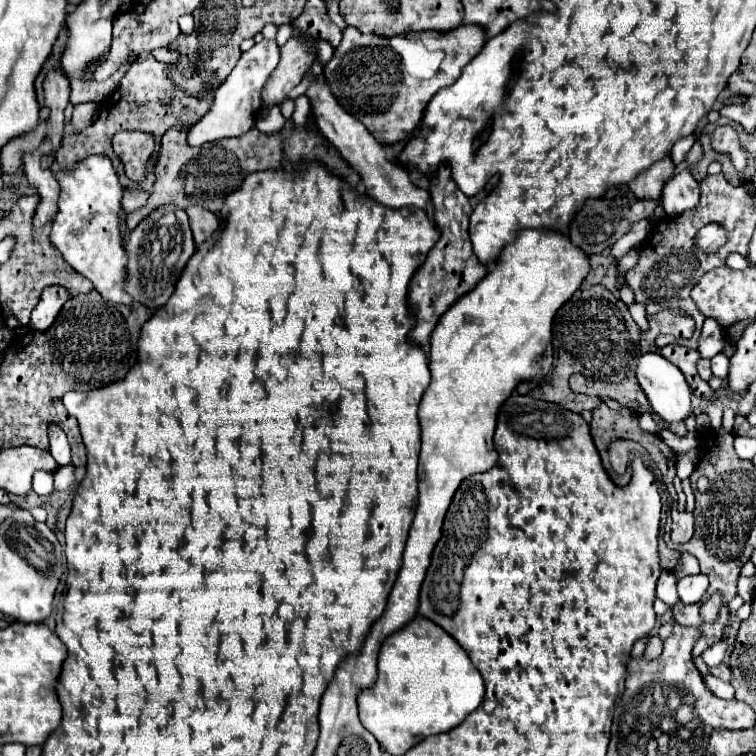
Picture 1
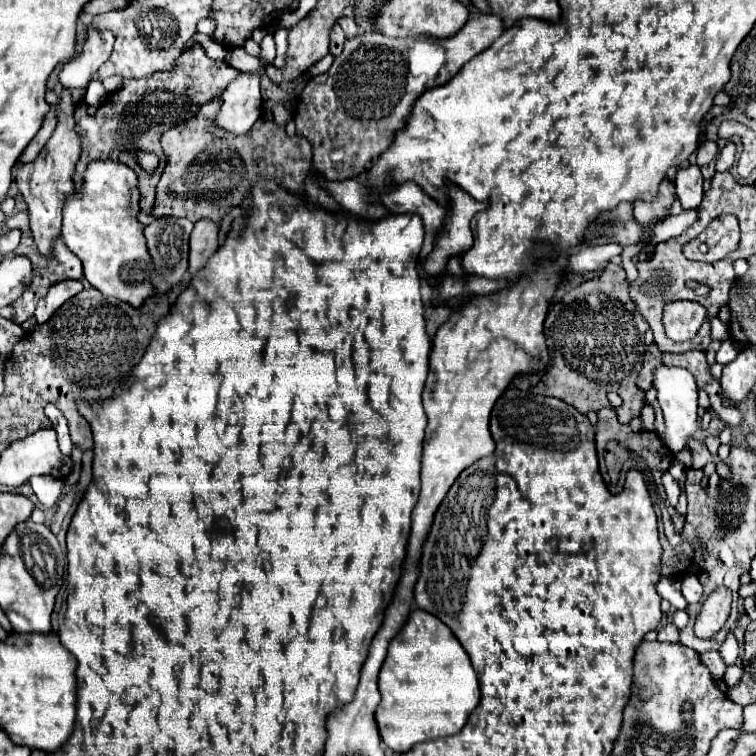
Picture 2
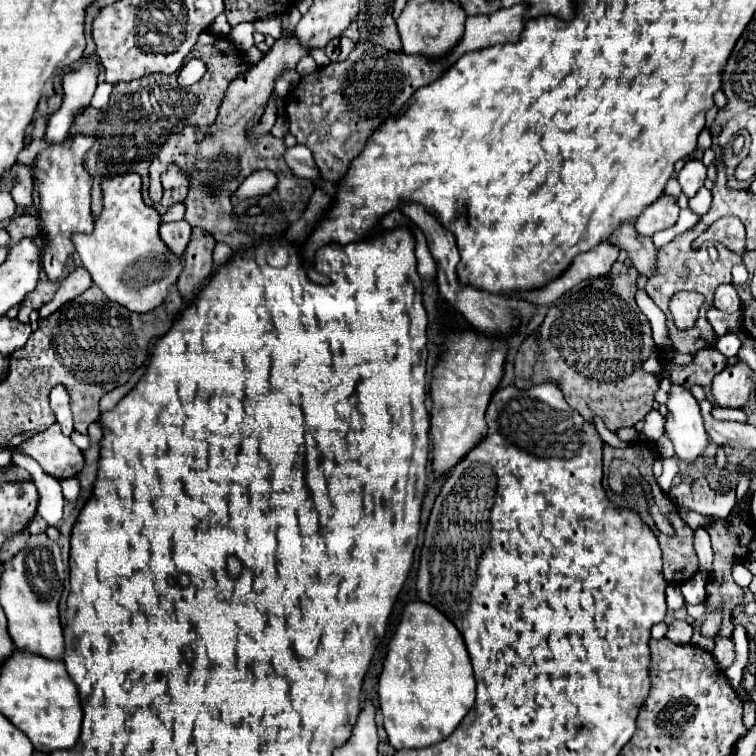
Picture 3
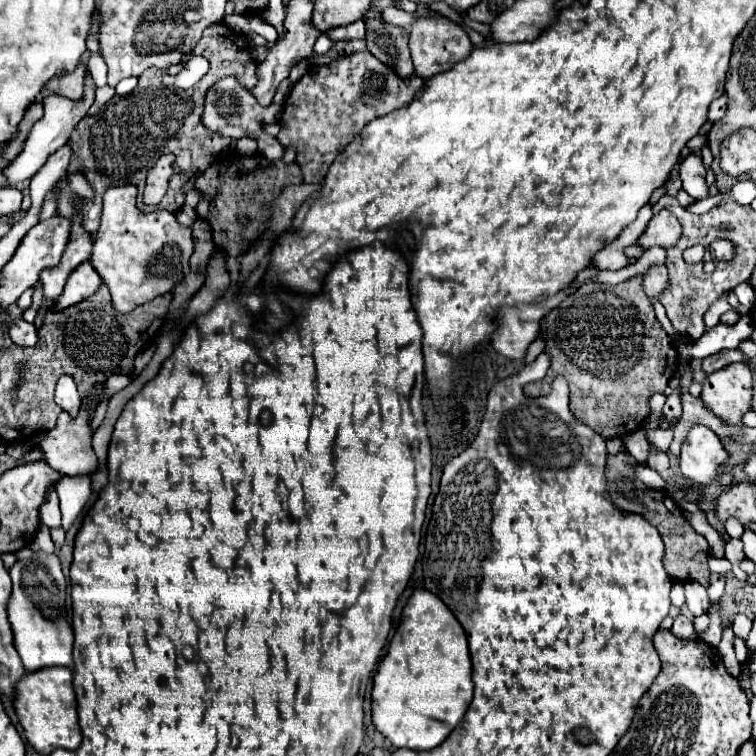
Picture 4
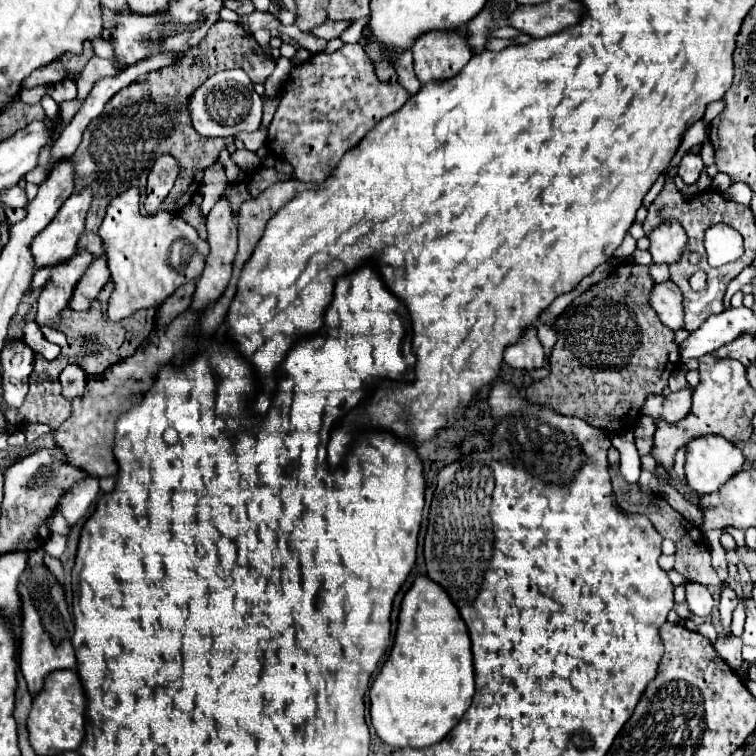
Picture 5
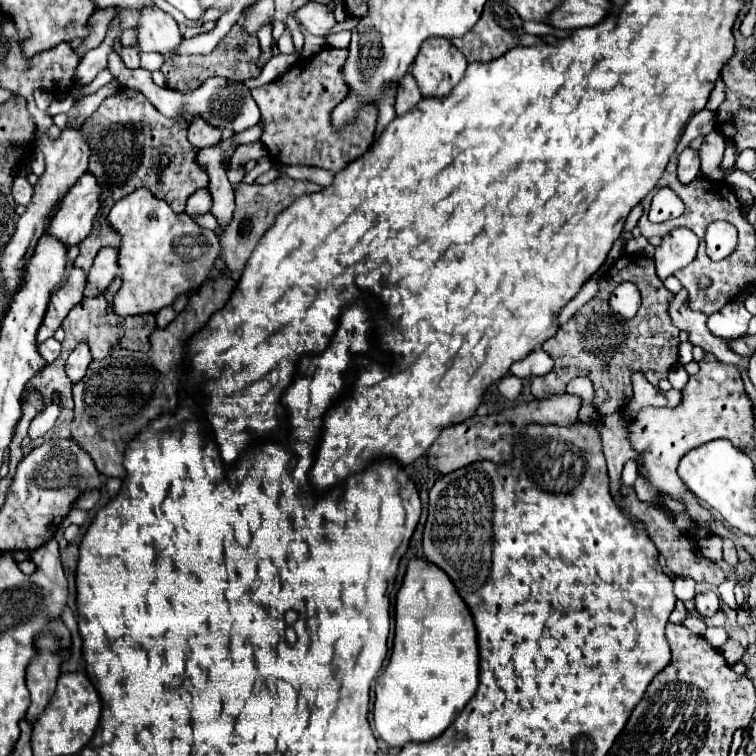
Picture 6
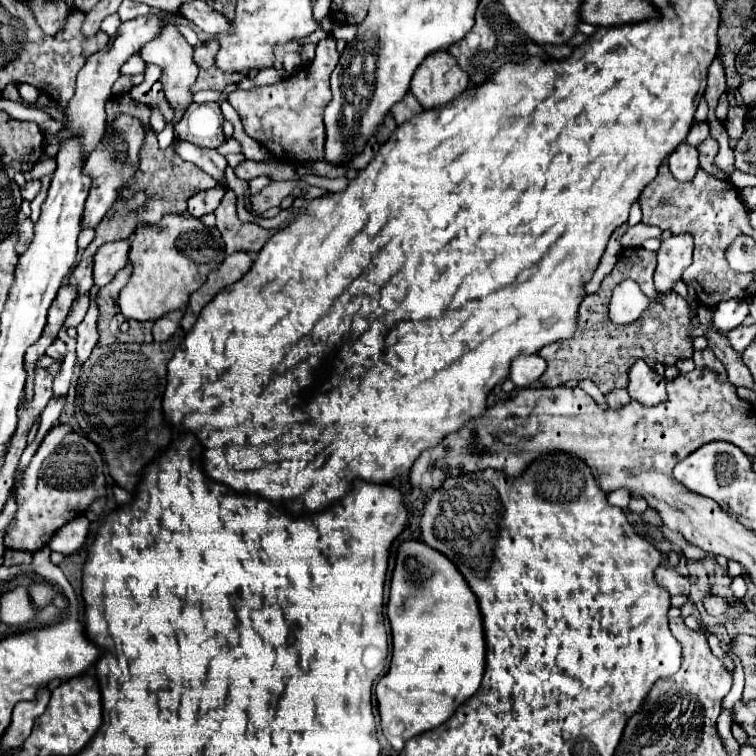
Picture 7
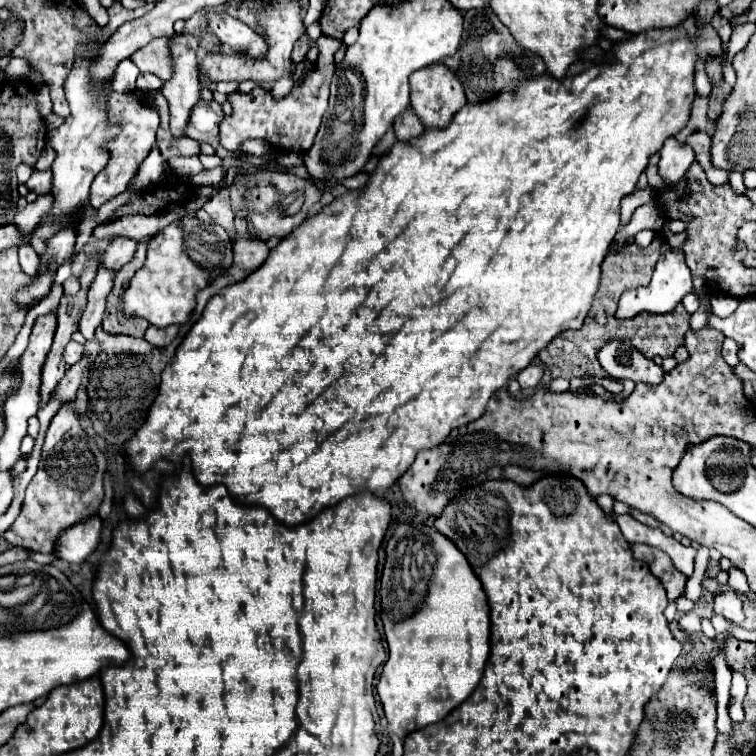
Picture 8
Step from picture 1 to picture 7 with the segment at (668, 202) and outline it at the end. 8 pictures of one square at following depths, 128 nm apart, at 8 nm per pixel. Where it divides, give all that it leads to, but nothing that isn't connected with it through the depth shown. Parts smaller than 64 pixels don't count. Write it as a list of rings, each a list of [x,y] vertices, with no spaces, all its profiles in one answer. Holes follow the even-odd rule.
[[[680,144],[670,156],[668,156],[670,172],[676,180],[688,180],[698,170],[698,152],[690,144]]]

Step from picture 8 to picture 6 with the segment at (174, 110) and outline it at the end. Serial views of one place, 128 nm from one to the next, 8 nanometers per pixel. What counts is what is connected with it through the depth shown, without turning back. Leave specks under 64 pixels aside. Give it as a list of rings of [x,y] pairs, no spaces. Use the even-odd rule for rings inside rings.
[[[156,6],[140,8],[140,12],[142,12],[138,22],[140,52],[158,52],[166,60],[172,60],[182,42],[182,32],[176,20]]]

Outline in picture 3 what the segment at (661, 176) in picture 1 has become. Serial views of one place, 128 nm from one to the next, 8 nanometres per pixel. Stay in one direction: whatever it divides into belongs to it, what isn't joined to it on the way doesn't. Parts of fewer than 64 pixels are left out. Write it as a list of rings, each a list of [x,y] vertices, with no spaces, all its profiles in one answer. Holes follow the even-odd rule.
[[[660,196],[652,206],[648,206],[648,210],[644,210],[644,214],[636,218],[634,228],[640,236],[654,236],[654,232],[674,226],[678,220],[678,212],[680,208],[676,204],[676,198]]]

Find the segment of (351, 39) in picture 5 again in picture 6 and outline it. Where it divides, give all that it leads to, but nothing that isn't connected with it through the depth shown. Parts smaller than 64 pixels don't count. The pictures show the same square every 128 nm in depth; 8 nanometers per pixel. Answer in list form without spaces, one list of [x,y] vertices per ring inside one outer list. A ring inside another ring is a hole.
[[[341,31],[326,38],[327,45],[335,48],[348,48],[350,41],[350,31]]]

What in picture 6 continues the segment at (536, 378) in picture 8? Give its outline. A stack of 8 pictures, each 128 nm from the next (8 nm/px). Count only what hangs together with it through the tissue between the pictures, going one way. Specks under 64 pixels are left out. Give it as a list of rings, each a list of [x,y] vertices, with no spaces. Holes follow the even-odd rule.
[[[534,350],[524,360],[514,362],[510,366],[510,374],[516,378],[532,378],[532,376],[544,376],[552,370],[552,358],[544,350]]]

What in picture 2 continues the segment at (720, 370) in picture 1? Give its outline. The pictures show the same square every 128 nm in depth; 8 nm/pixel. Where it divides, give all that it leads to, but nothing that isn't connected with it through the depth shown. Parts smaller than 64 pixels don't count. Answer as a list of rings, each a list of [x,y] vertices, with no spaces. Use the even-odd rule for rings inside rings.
[[[728,338],[728,340],[724,340],[722,346],[720,346],[720,350],[718,350],[718,354],[716,354],[716,362],[728,364],[728,362],[732,362],[738,354],[740,354],[740,344],[734,342],[732,338]]]

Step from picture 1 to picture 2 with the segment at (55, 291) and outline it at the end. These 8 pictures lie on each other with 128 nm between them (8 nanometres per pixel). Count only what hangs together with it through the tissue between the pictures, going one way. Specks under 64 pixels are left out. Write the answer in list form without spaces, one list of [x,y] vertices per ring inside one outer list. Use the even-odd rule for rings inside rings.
[[[64,280],[54,284],[48,294],[38,302],[36,306],[36,320],[38,324],[46,322],[66,300],[70,300],[72,296],[76,296],[78,292],[82,292],[86,286],[86,280]]]

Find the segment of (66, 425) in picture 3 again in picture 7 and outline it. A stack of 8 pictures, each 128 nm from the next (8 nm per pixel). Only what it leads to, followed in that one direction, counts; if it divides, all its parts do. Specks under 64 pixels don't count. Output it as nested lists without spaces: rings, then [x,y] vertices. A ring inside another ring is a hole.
[[[92,286],[90,290],[90,308],[84,316],[84,320],[76,326],[78,330],[78,348],[76,348],[76,354],[78,354],[78,364],[86,362],[90,358],[90,352],[92,348],[98,344],[98,328],[96,328],[96,322],[98,322],[98,304],[96,304],[96,296],[98,296],[98,286]]]

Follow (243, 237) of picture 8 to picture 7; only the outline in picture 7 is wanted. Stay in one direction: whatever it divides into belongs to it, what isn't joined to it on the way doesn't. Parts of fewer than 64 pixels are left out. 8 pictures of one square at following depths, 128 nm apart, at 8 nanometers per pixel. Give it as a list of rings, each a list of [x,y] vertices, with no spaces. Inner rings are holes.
[[[236,252],[232,256],[226,256],[224,262],[220,264],[220,268],[208,274],[206,284],[200,290],[196,290],[196,294],[192,294],[190,304],[188,304],[186,312],[184,312],[184,318],[180,322],[180,330],[178,332],[190,330],[194,326],[198,314],[200,314],[200,308],[204,304],[208,304],[222,288],[230,286],[232,282],[238,282],[250,270],[252,262],[254,260],[252,260],[250,252]]]

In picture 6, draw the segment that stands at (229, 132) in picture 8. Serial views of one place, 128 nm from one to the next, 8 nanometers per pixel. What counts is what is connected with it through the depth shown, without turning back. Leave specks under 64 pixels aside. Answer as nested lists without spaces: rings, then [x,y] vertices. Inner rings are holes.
[[[326,46],[314,58],[298,60],[284,76],[276,78],[270,84],[250,90],[254,102],[260,108],[260,142],[266,146],[268,156],[278,164],[302,164],[326,168],[330,172],[344,170],[350,162],[360,158],[370,146],[376,128],[378,110],[376,106],[364,106],[356,126],[348,130],[332,130],[330,112],[346,96],[348,88],[342,80],[340,68],[348,50]]]

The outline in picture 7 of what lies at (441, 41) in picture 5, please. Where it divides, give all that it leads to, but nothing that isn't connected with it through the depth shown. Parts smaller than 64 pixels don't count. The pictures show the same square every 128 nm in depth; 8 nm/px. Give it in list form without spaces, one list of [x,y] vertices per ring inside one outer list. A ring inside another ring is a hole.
[[[436,52],[426,58],[412,76],[410,92],[416,96],[424,110],[448,104],[468,88],[468,76],[456,66],[448,52]]]

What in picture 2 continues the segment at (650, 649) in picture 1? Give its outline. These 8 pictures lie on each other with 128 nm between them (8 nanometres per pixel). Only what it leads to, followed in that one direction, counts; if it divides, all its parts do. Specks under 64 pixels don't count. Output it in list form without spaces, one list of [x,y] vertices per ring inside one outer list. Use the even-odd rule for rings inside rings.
[[[668,622],[664,628],[660,628],[660,632],[658,632],[658,640],[662,640],[662,642],[676,642],[678,634],[680,634],[680,630],[678,630],[672,622]]]

